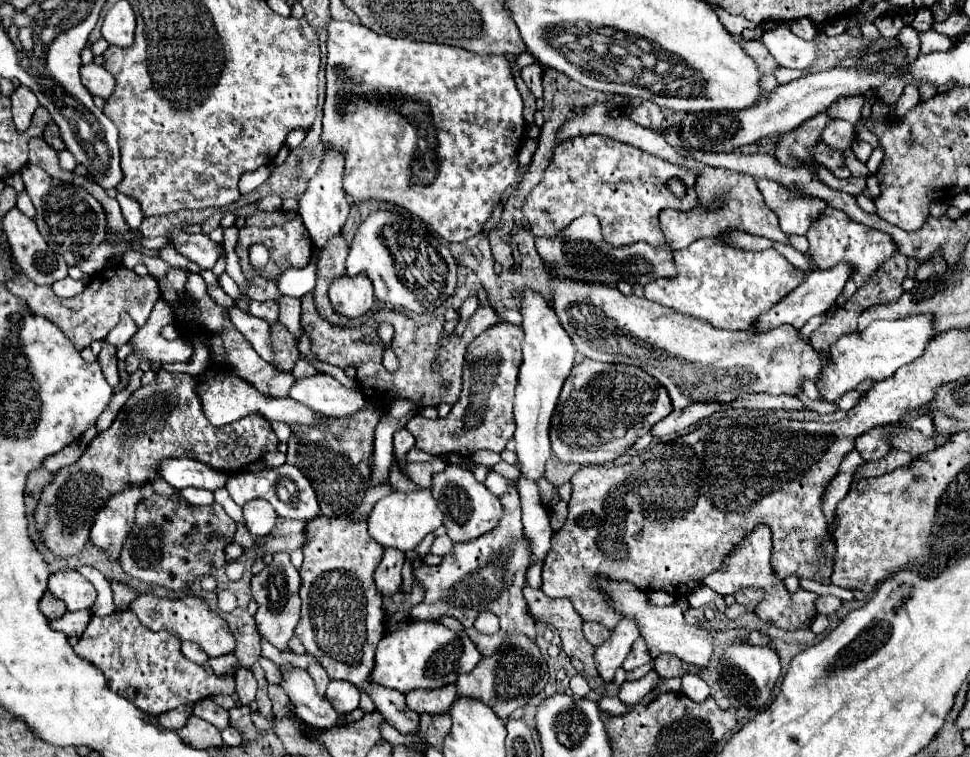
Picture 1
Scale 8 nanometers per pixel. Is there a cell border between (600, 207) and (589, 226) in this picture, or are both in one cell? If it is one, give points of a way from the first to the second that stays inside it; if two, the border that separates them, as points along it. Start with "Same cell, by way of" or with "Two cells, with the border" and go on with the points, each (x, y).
Two cells, with the border (562, 231), (575, 219), (591, 214), (599, 220), (605, 241), (609, 242), (610, 245)

